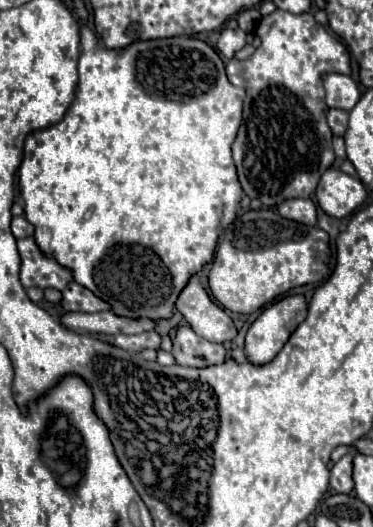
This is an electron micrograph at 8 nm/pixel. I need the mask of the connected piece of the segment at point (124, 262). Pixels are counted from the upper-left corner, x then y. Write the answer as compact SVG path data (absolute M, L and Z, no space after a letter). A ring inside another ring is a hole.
M81 28L81 56L79 56L79 88L73 104L61 122L35 130L25 138L25 154L19 168L19 186L21 198L25 202L25 218L35 226L35 242L45 254L51 254L59 264L67 266L75 282L87 286L93 294L99 294L105 302L113 306L115 314L123 314L127 318L151 318L163 320L169 318L175 310L175 302L187 280L197 274L207 262L211 262L219 234L221 234L221 214L223 214L223 230L237 219L237 204L241 202L243 190L237 180L235 162L231 158L231 144L241 126L241 110L243 110L245 90L233 86L227 80L225 64L219 54L197 38L173 36L173 38L157 38L157 40L139 40L125 48L105 48L99 44L97 36L91 28ZM147 256L155 256L159 264L147 260Z

